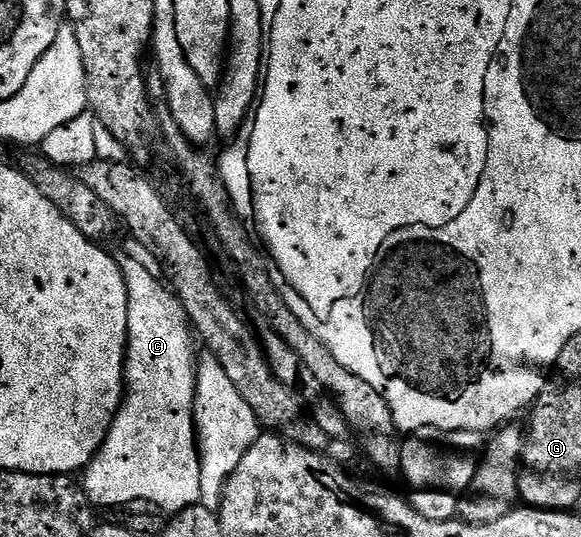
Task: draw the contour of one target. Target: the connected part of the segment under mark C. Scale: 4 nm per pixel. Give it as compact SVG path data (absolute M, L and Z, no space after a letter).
M123 253L115 256L128 298L128 352L124 354L124 400L114 417L100 452L82 472L82 486L89 504L123 509L128 501L139 498L154 501L166 513L197 506L202 493L202 469L196 434L196 364L197 344L180 298L162 282L161 276L149 273L141 263Z

